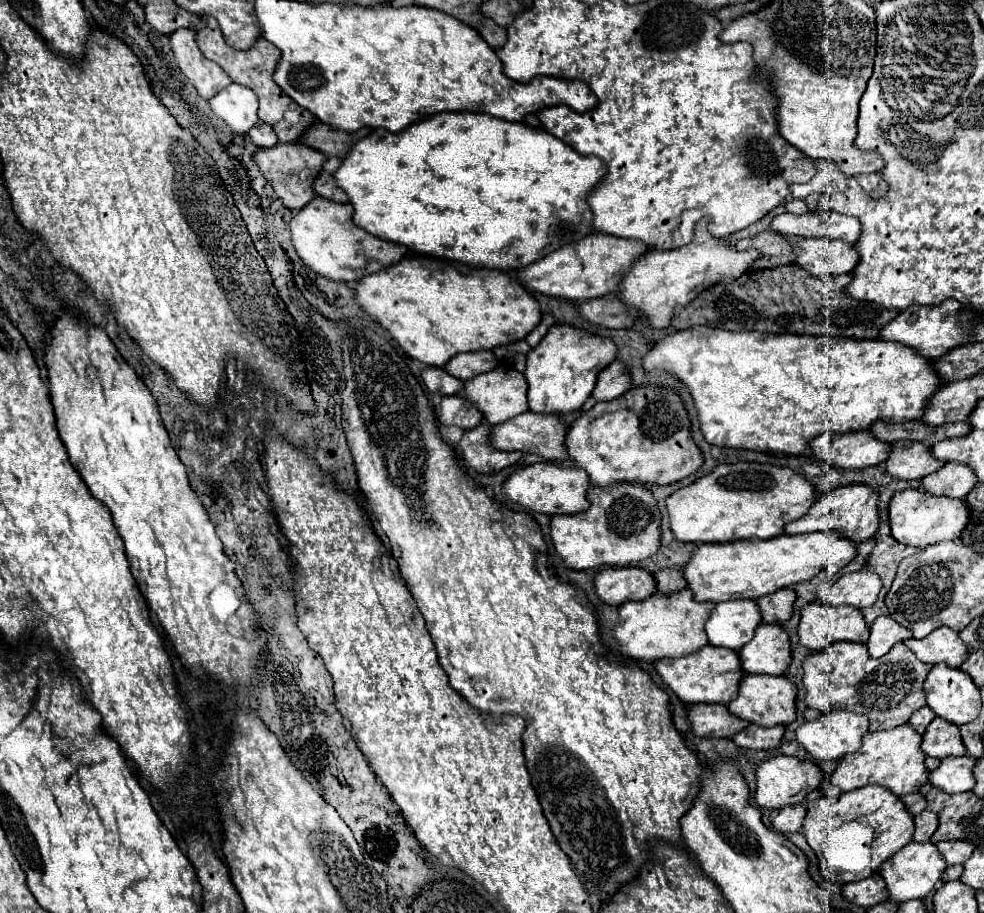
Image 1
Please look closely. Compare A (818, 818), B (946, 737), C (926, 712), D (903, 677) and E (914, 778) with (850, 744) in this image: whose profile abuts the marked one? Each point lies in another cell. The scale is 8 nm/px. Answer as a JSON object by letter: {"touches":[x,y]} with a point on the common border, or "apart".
{"A":"apart","B":"apart","C":"apart","D":{"touches":[852,712]},"E":{"touches":[857,750]}}

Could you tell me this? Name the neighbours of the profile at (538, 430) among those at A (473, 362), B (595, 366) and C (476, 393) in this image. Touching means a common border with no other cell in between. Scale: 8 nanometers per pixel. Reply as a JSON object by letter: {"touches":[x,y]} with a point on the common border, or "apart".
{"A":"apart","B":{"touches":[544,413]},"C":{"touches":[511,418]}}

